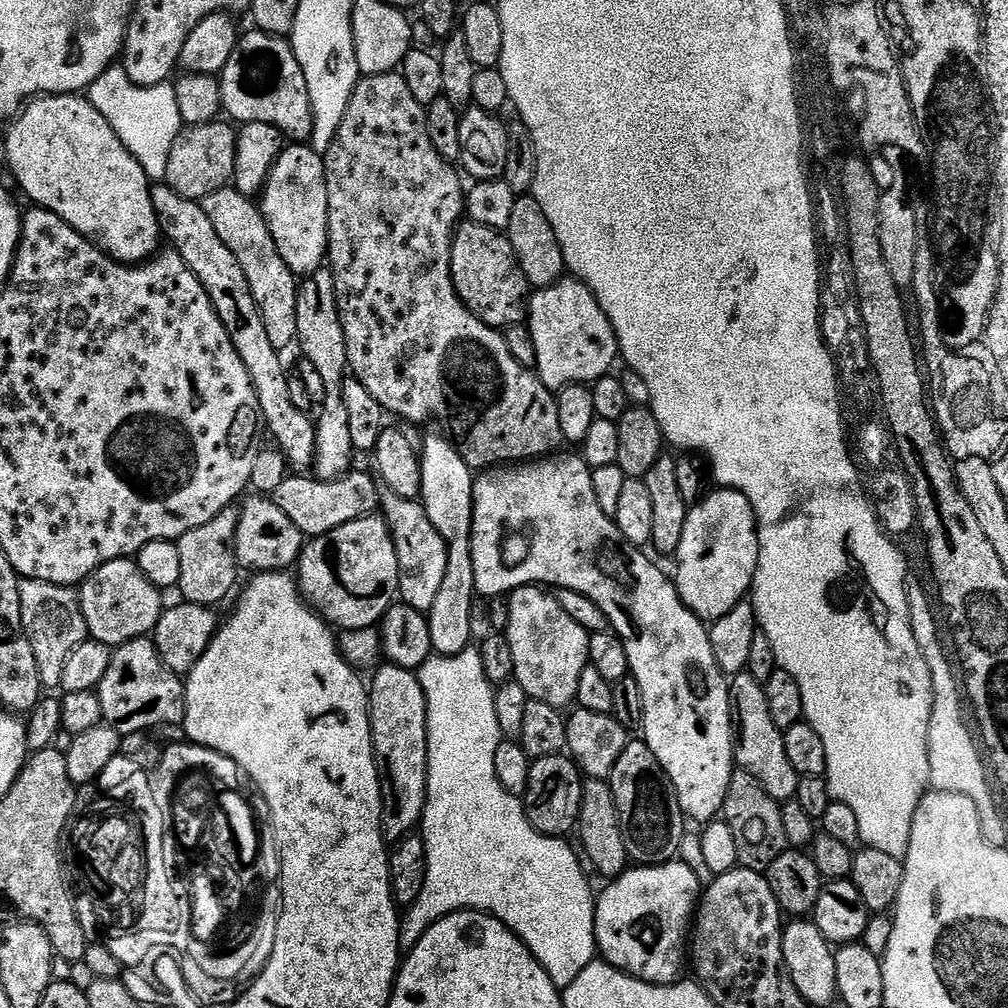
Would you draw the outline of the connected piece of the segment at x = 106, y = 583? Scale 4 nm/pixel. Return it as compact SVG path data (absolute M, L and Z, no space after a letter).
M135 559L106 562L79 585L80 609L86 618L86 626L91 639L108 645L115 650L131 640L143 640L156 631L160 616L166 607L161 589L155 588L142 574Z

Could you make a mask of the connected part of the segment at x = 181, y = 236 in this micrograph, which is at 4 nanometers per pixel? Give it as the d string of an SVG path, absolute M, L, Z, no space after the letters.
M166 182L157 183L153 187L152 201L163 239L172 243L169 244L171 251L182 254L182 262L186 262L198 282L202 282L218 318L222 318L222 322L229 326L259 325L258 306L254 302L254 294L250 294L250 282L246 282L246 273L238 258L234 258L230 246L226 246L222 238L218 238L218 230L214 230L214 222L206 218L203 203L182 198L182 194L178 194L178 190L174 190Z

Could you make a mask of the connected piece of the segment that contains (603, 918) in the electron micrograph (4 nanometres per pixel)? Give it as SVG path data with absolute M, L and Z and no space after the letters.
M677 858L669 864L649 864L647 866L632 866L627 871L621 873L619 877L611 882L605 883L604 893L596 896L596 935L594 943L600 947L603 963L613 964L618 971L624 972L628 976L638 978L647 984L675 984L681 979L680 971L686 968L686 953L690 948L690 925L693 923L698 901L702 895L702 883L696 877L696 872L688 864L683 864L683 859Z

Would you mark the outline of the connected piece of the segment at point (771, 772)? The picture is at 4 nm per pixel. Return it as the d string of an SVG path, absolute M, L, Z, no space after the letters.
M762 690L733 691L731 698L735 767L752 774L770 798L779 802L795 800L801 775L790 766L784 732L778 726L774 726L774 718L770 718L770 706L766 706L766 694Z

